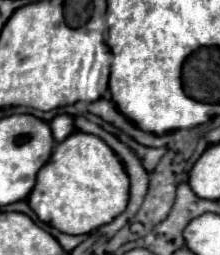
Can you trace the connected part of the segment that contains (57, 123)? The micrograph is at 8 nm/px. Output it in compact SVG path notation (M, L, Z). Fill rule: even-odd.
M67 114L55 116L55 118L51 120L51 130L53 130L53 136L55 136L57 142L65 140L65 138L75 130L75 126L73 126L73 118L67 116Z

